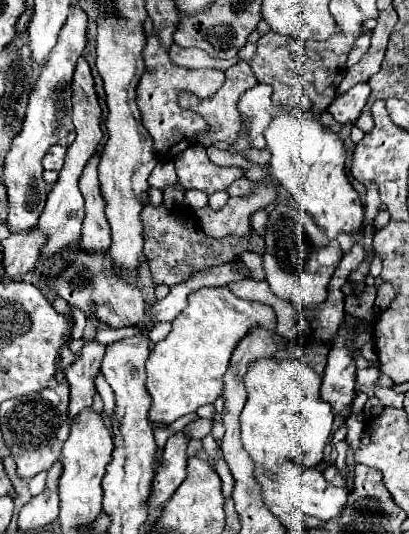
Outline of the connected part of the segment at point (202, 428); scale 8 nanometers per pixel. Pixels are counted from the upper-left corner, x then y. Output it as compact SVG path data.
M196 419L196 421L190 421L182 433L188 437L188 439L202 439L204 435L208 435L212 429L212 421L210 419Z

